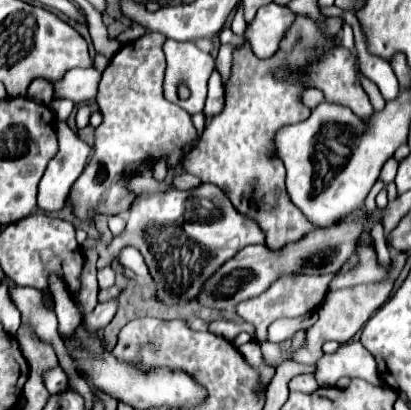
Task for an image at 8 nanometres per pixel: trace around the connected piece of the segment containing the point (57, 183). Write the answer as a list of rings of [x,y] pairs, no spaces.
[[[57,122],[55,130],[59,136],[59,152],[39,182],[37,198],[39,208],[45,212],[61,212],[69,204],[71,188],[81,176],[91,152],[91,148],[65,122]]]

